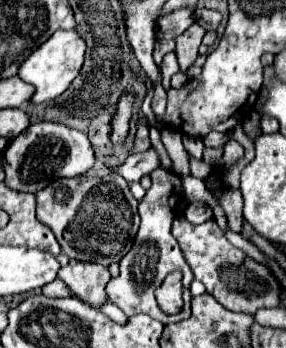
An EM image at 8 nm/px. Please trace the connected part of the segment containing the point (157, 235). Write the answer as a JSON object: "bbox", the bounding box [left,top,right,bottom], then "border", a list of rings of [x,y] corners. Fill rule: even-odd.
{"bbox":[107,167,193,323],"border":[[[159,167],[151,173],[153,185],[151,189],[145,193],[145,197],[139,201],[139,215],[141,215],[141,227],[139,233],[135,237],[133,249],[121,259],[121,273],[119,277],[111,279],[107,283],[107,297],[111,303],[115,303],[127,317],[131,317],[133,313],[147,313],[153,319],[161,321],[161,323],[177,323],[185,317],[189,317],[189,309],[191,309],[191,293],[189,293],[189,283],[193,281],[191,269],[185,261],[185,257],[181,255],[179,243],[177,239],[171,235],[171,223],[175,219],[175,209],[179,205],[179,201],[183,199],[183,183],[181,177]],[[173,271],[181,271],[183,273],[183,283],[185,283],[185,309],[177,315],[167,315],[159,309],[155,297],[153,297],[153,289],[159,287],[163,283],[163,279],[173,273]]]}

